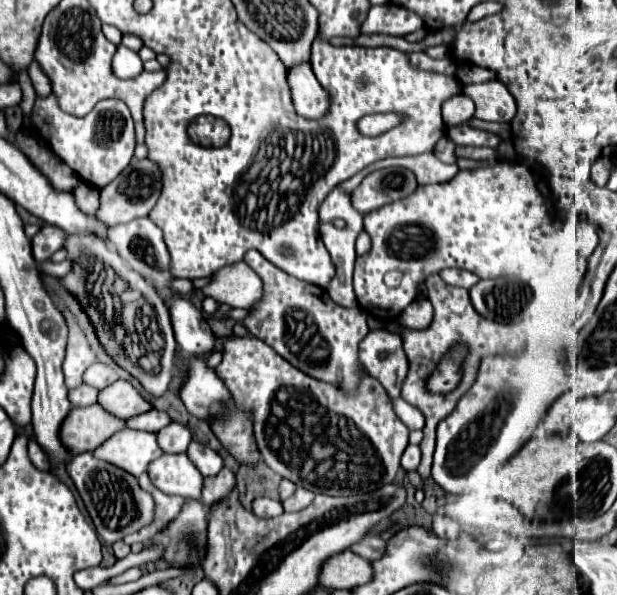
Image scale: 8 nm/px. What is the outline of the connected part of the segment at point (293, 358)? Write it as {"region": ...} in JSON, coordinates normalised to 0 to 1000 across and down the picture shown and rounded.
{"region":[[[407,418],[394,435],[426,472],[426,499],[417,516],[407,516],[394,546],[407,563],[442,583],[459,603],[491,627],[543,644],[562,657],[572,657],[585,637],[579,583],[598,560],[595,526],[585,516],[559,519],[533,503],[527,486],[472,466],[452,449],[439,445],[420,422]]]}

